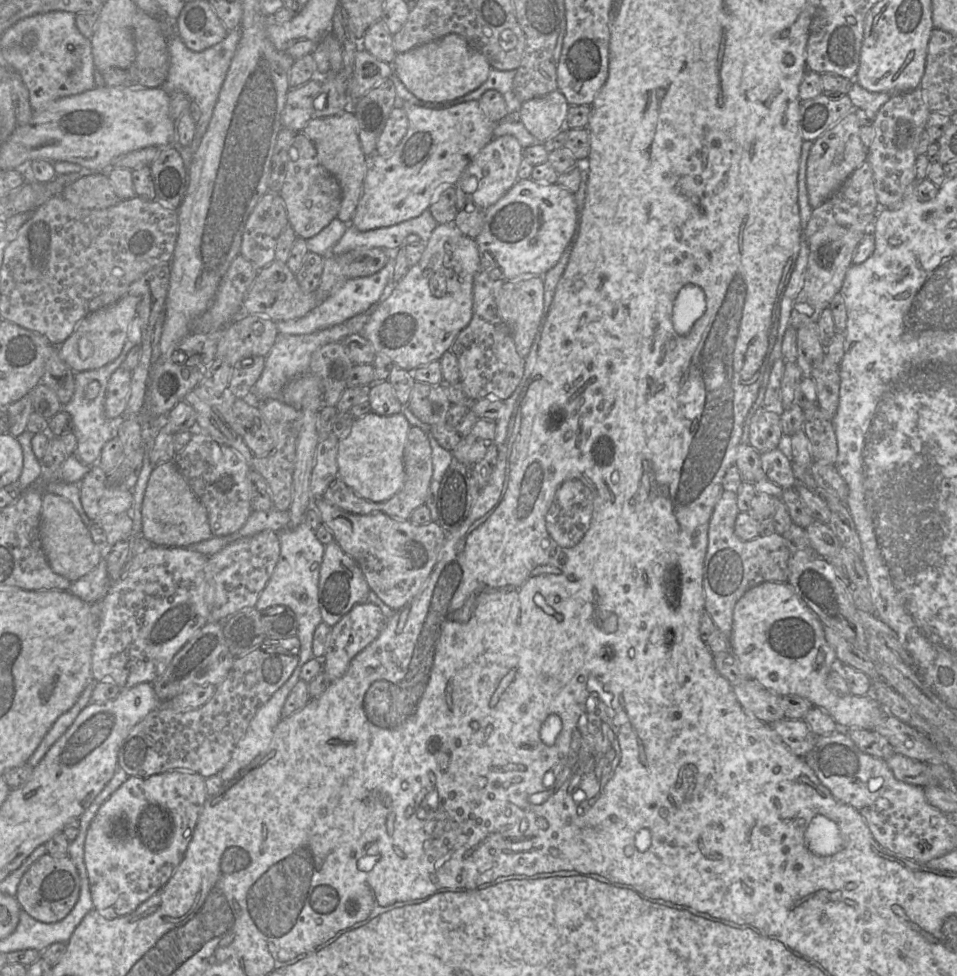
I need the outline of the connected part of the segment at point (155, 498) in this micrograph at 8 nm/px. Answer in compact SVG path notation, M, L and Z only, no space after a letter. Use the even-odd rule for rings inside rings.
M173 461L154 467L142 504L142 535L154 546L186 548L212 537L207 512Z

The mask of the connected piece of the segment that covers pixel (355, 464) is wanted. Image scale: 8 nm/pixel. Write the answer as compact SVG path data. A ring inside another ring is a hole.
M371 411L354 418L349 431L339 438L338 477L365 500L384 502L391 499L404 485L404 449L410 427L402 412L381 416Z

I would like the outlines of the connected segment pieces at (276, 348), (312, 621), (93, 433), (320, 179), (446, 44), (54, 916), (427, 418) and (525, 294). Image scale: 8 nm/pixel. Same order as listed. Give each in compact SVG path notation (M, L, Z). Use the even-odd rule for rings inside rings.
M370 307L367 311L351 317L343 323L321 329L309 334L281 334L276 337L275 343L265 356L265 366L261 376L252 387L251 391L243 399L251 406L258 406L260 401L266 399L281 399L282 390L286 384L296 376L306 373L310 368L311 355L321 346L341 342L346 336L356 333L362 333L364 325L369 320L373 309Z
M306 522L296 527L287 527L279 532L280 556L267 585L261 592L255 608L263 611L266 608L283 605L289 607L296 615L298 622L297 637L300 641L299 664L303 666L313 657L312 642L318 625L323 622L319 606L319 576L325 546L316 537Z
M136 316L129 326L126 342L121 354L117 359L99 369L75 373L75 388L73 397L67 404L62 405L61 411L66 411L67 413L69 413L73 420L73 433L75 434L78 442L77 448L73 455L75 455L83 464L89 467L97 464L104 445L115 435L116 421L110 421L106 417L104 409L106 390L110 377L114 373L114 371L116 371L125 361L129 351L134 346L141 345L141 341L142 321L138 316ZM92 381L99 382L100 391L95 399L87 400L85 397L85 390L88 384Z
M297 132L287 151L286 174L279 192L289 224L298 237L307 240L317 235L335 217L340 209L342 191L338 180L319 162L313 142L302 132Z
M455 33L397 53L391 65L407 90L428 103L451 101L474 91L486 81L491 70L486 57Z
M49 853L37 859L22 876L16 893L21 909L37 921L55 923L64 919L75 906L80 893L80 877L69 856L53 857Z
M416 381L407 405L403 406L408 406L412 413L426 424L445 424L451 406L446 384L431 385Z
M524 274L520 278L505 281L497 299L497 314L508 326L517 353L528 356L539 330L544 309L544 280L542 276Z

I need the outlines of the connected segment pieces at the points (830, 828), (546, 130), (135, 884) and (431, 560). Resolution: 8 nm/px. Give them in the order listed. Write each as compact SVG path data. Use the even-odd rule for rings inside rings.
M823 815L812 818L805 831L805 840L809 849L819 856L834 854L842 846L838 826Z
M558 90L522 103L519 118L526 129L540 142L566 128L570 104Z
M167 771L149 777L129 776L128 779L100 807L89 825L86 835L84 846L85 865L89 878L89 888L94 911L112 913L119 916L128 915L162 889L184 857L206 799L207 792L205 778L193 771Z
M314 498L313 507L319 512L322 525L326 526L339 547L360 567L370 588L386 605L397 611L408 604L423 589L438 562L447 535L435 522L416 525L408 520L398 520L384 513L353 514L333 506L323 498Z

